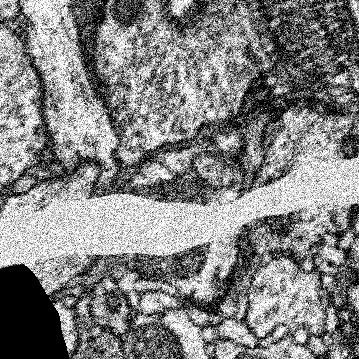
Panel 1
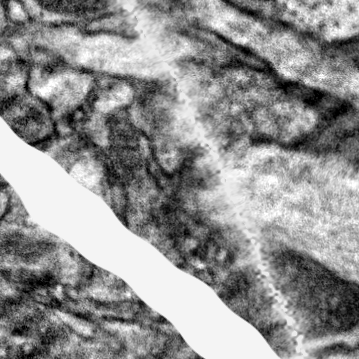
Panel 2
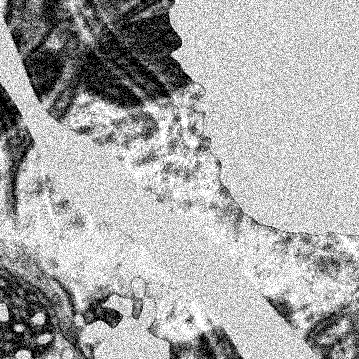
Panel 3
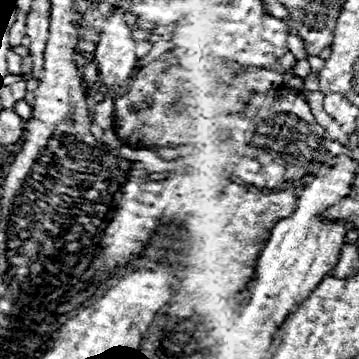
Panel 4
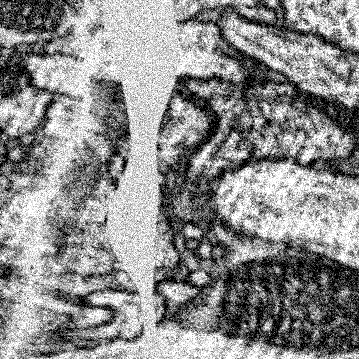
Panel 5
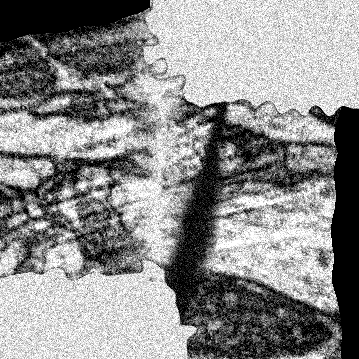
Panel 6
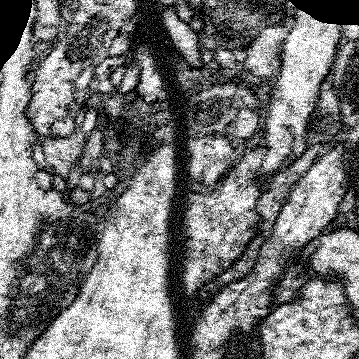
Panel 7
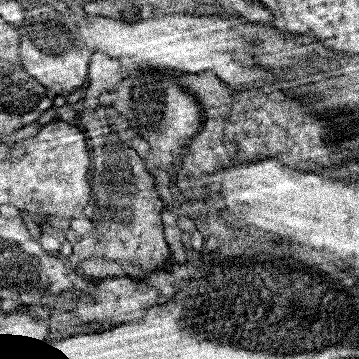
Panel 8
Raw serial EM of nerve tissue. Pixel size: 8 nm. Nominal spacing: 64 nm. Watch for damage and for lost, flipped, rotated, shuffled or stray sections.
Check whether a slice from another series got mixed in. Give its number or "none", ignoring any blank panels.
3

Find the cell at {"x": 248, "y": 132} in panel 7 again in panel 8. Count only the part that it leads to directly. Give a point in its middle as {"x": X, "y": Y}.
{"x": 105, "y": 73}

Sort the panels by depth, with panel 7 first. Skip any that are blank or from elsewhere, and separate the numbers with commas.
7, 6, 2, 5, 8, 4, 1

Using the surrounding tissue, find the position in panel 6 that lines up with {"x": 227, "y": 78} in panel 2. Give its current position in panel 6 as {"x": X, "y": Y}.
{"x": 192, "y": 135}

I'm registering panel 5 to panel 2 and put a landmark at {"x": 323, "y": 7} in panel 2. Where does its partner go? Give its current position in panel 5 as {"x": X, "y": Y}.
{"x": 338, "y": 16}

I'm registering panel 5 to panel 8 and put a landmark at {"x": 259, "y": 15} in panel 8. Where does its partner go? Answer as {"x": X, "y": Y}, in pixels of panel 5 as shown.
{"x": 262, "y": 17}

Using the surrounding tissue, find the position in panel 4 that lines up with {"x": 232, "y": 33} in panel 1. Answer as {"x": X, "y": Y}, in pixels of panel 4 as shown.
{"x": 135, "y": 228}

